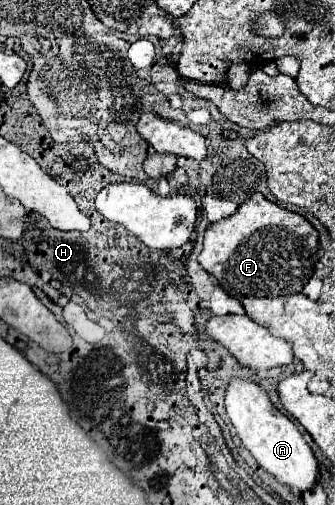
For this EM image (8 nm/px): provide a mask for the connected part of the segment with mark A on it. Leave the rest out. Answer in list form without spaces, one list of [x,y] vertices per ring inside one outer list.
[[[232,377],[226,387],[226,413],[242,439],[242,445],[252,453],[262,469],[272,473],[280,483],[298,489],[312,489],[318,473],[318,461],[298,427],[280,409],[274,407],[268,393],[254,381]]]

